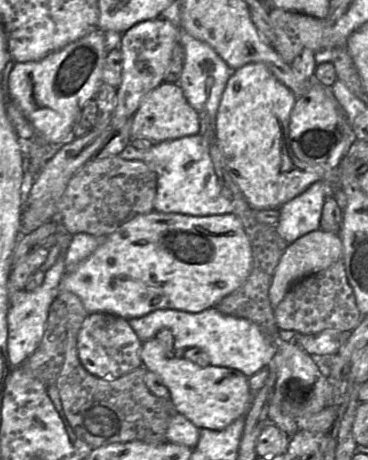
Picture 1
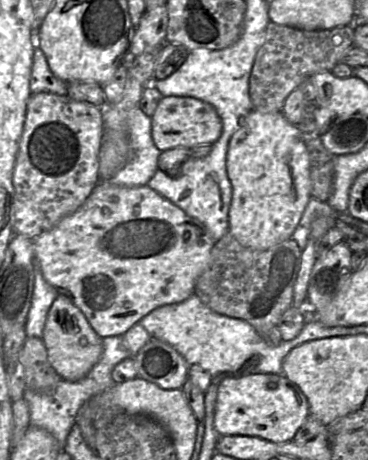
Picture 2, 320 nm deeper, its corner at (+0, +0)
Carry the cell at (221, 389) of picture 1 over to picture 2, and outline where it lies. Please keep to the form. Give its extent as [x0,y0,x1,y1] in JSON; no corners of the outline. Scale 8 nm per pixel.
[214,374,310,443]

